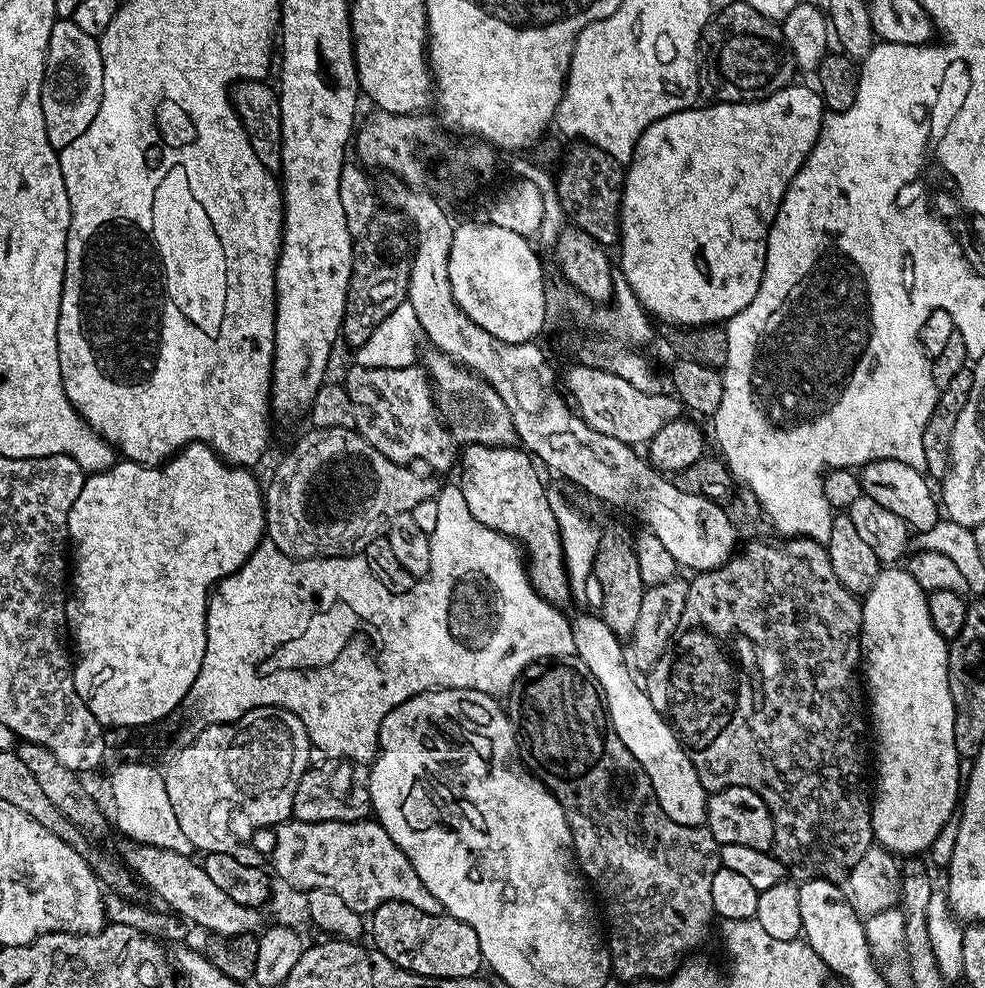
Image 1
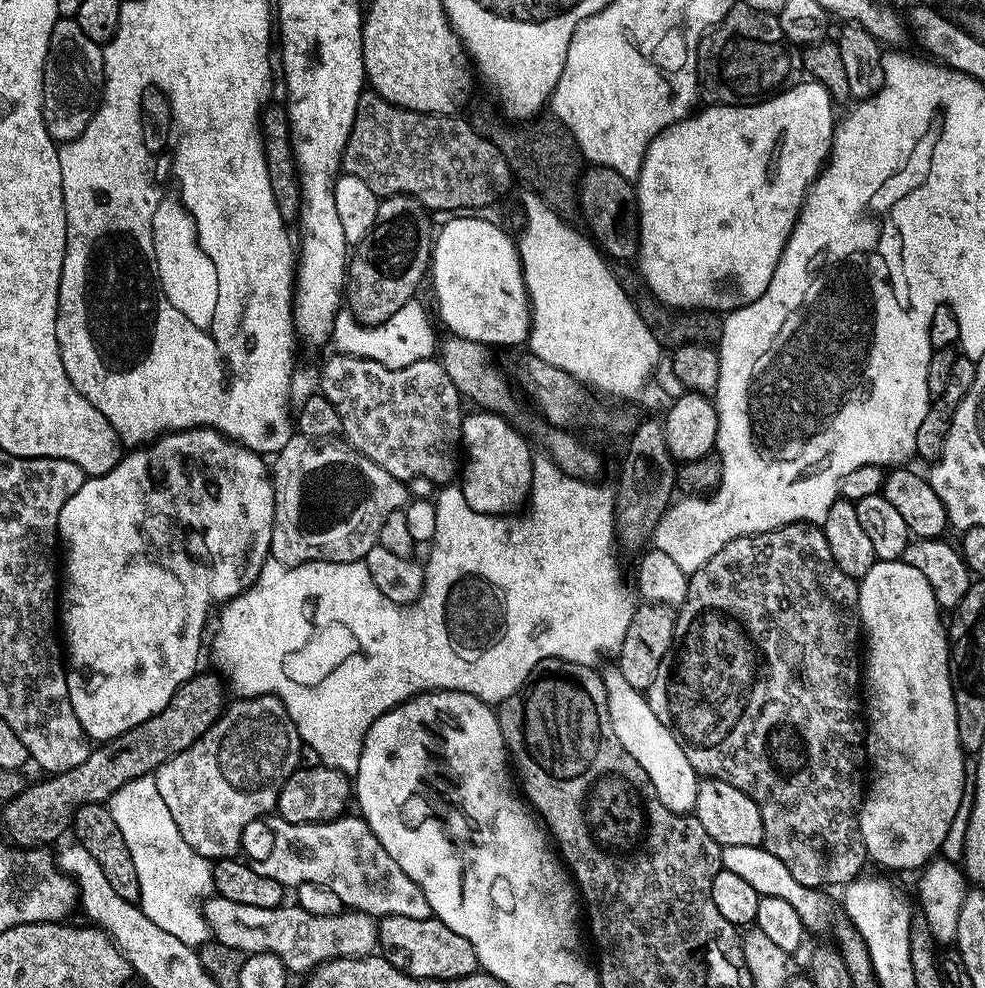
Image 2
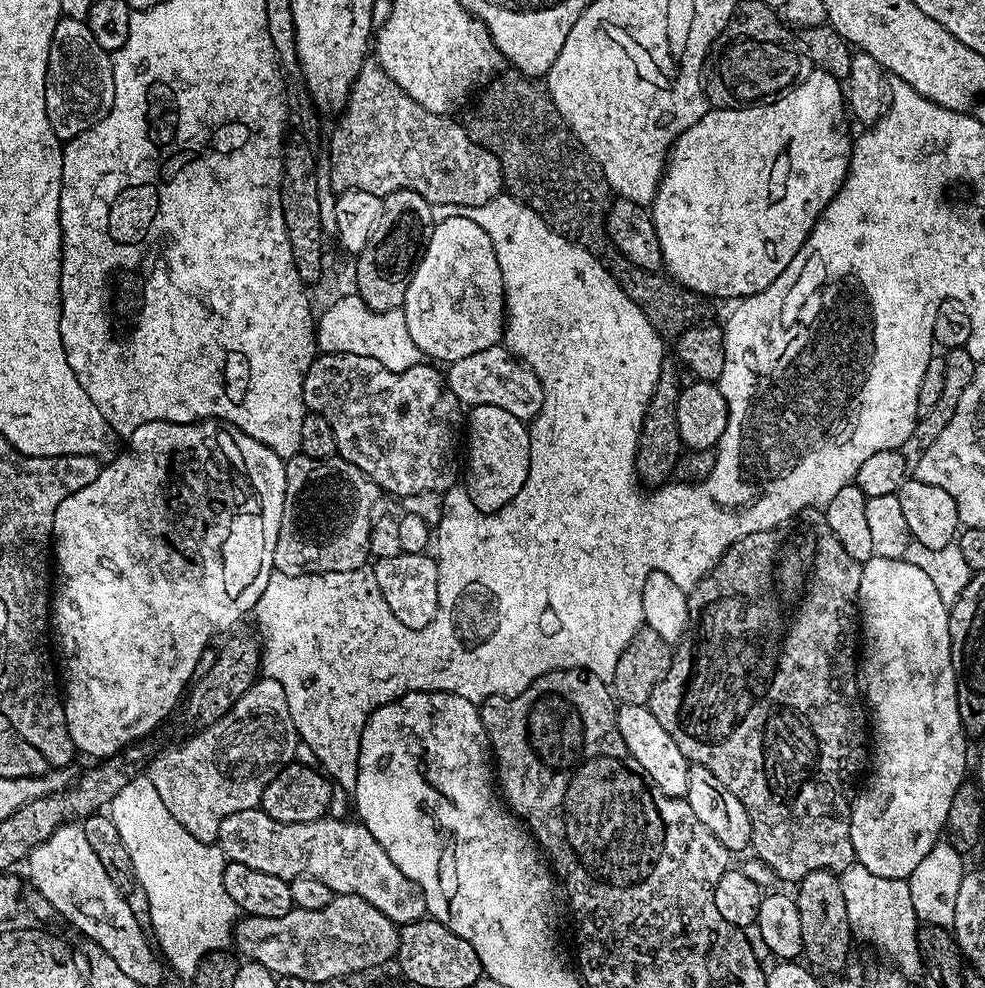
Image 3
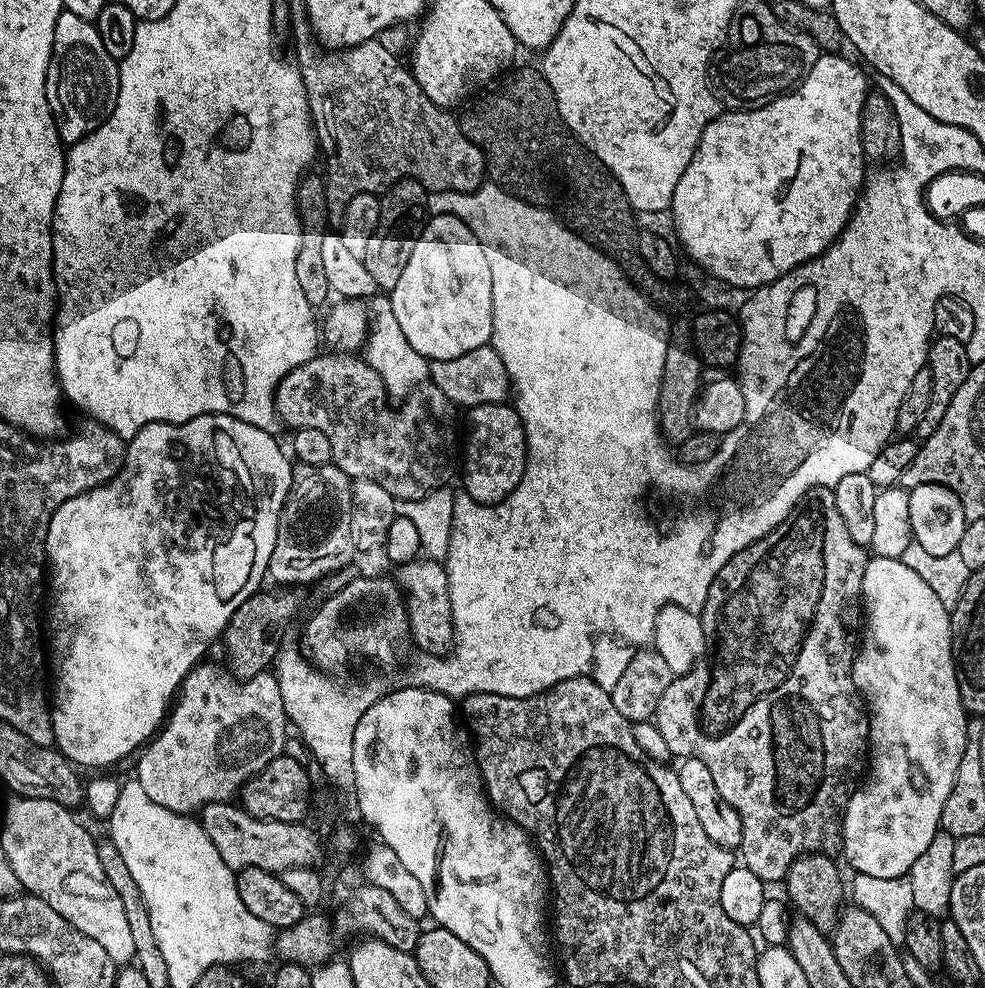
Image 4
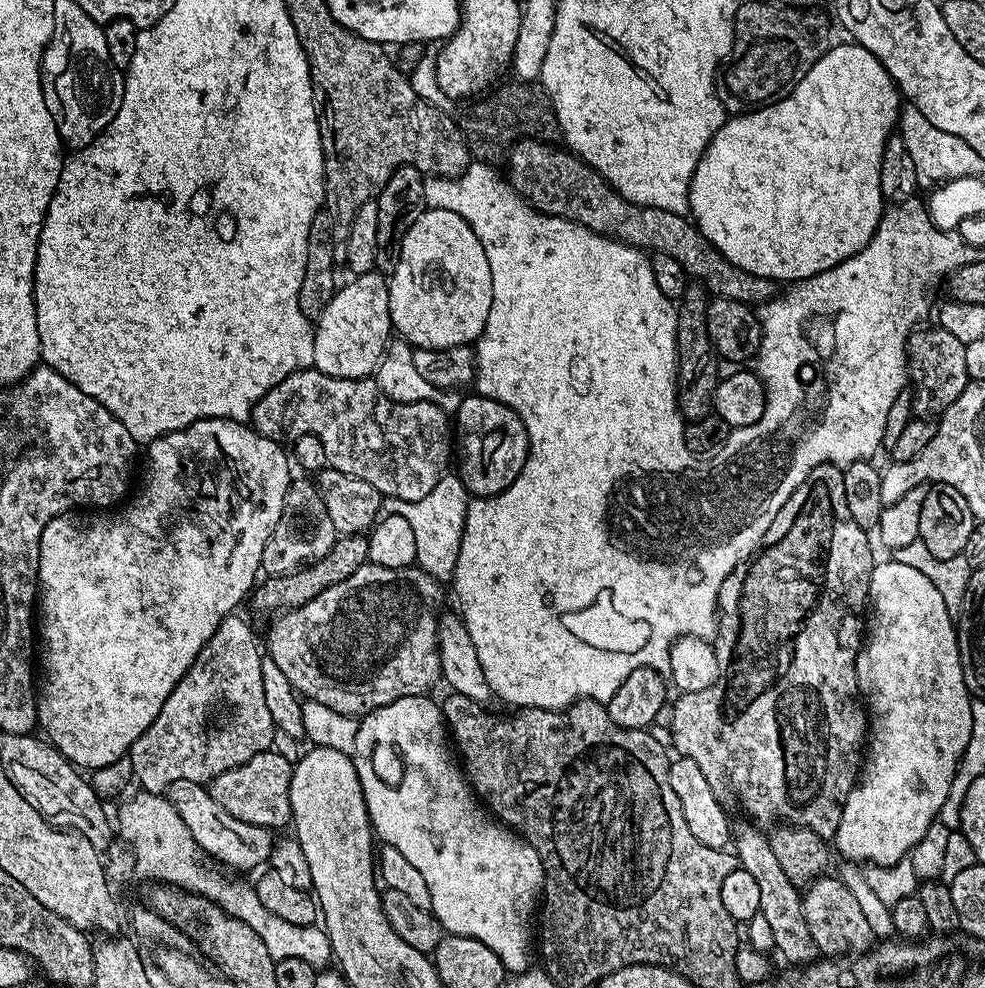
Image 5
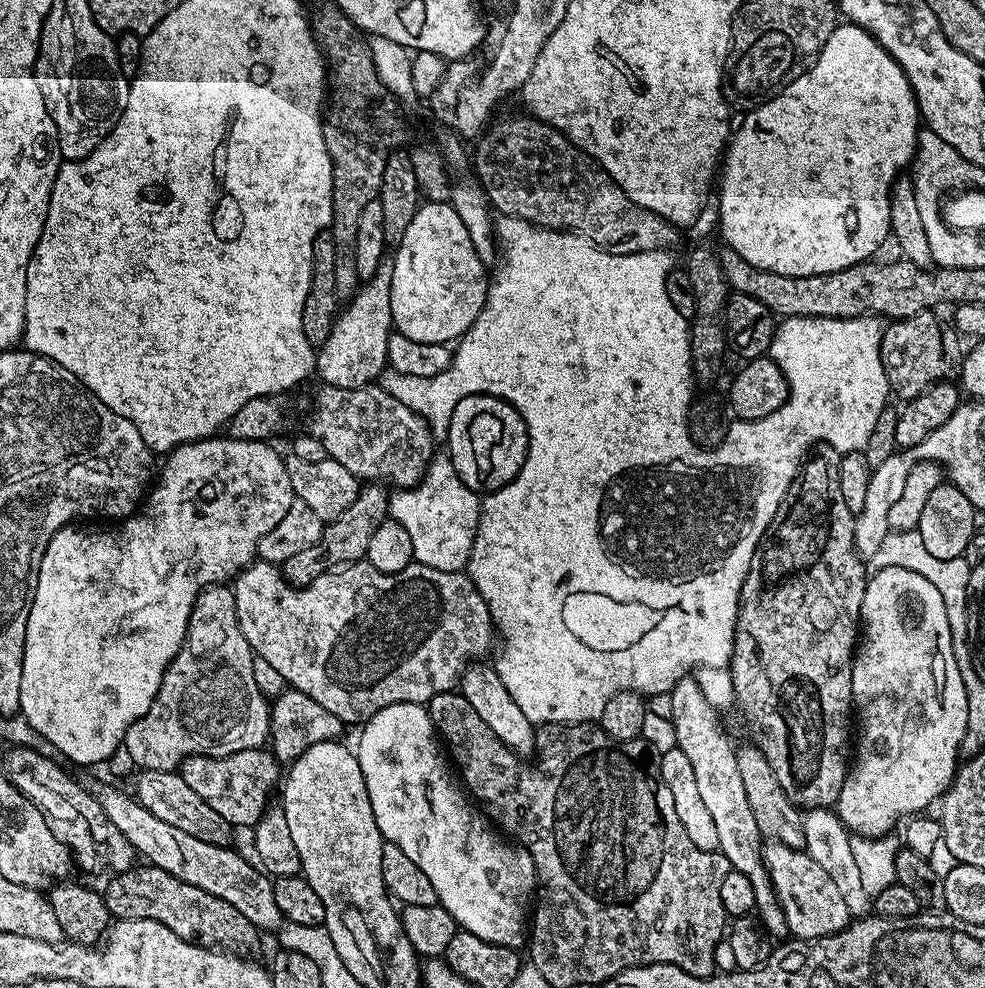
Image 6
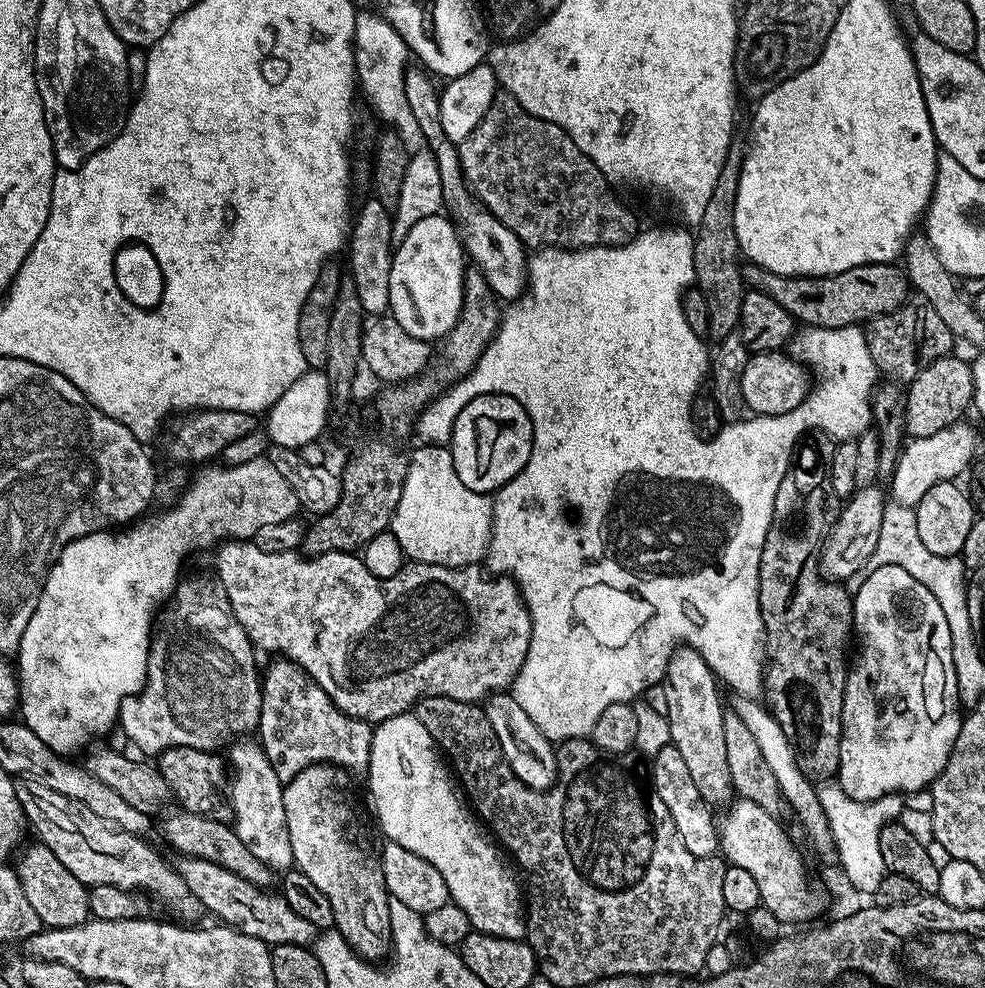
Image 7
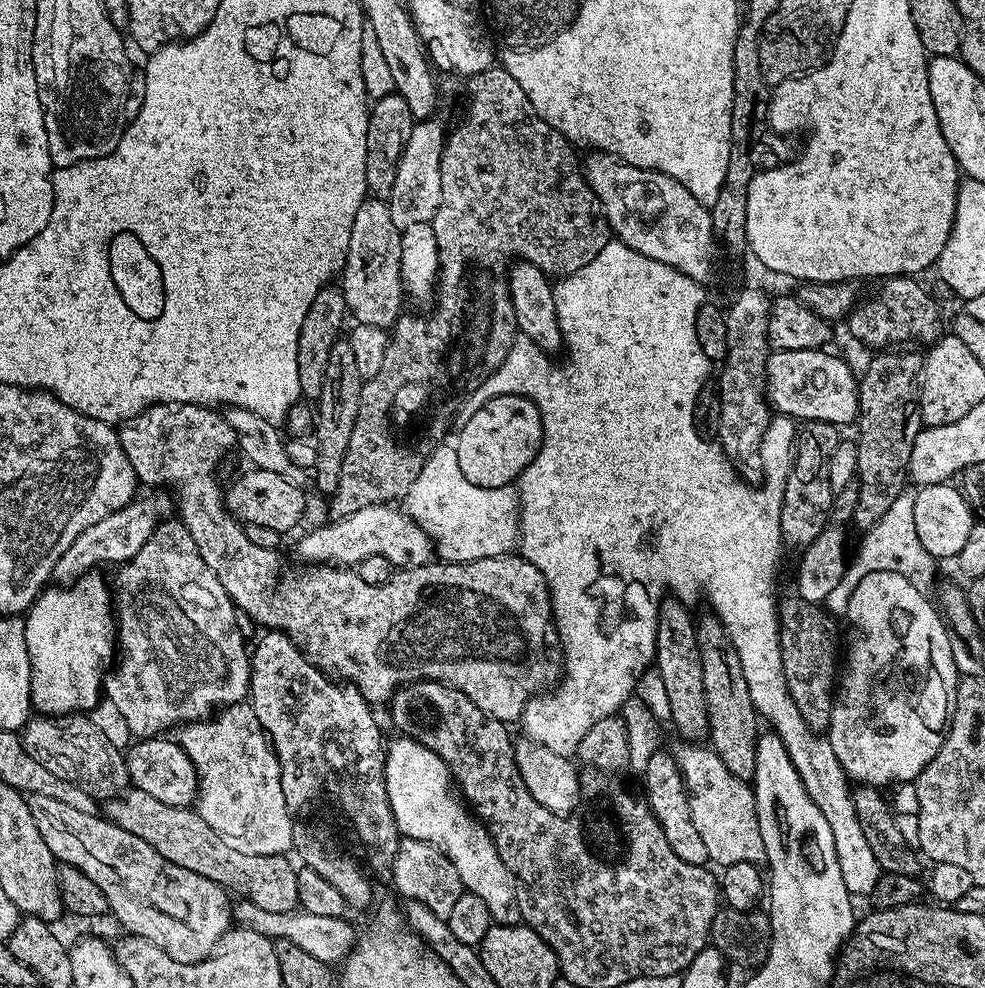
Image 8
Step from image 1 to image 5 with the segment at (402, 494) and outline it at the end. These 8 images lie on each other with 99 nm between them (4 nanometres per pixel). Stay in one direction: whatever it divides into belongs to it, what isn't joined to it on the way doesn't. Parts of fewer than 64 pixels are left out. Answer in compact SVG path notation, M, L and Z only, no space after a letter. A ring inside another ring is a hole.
M293 479L289 483L286 498L282 502L282 514L262 550L260 566L265 577L281 576L296 572L299 568L307 568L336 545L337 537L326 527L328 515L319 487L313 481L312 484L308 481L311 479L300 479L304 480Z

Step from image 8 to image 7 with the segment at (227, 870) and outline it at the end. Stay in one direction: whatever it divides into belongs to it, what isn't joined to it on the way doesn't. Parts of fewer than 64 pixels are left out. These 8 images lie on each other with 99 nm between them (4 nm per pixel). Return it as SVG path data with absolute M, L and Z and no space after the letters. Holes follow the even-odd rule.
M175 810L164 820L164 840L180 856L193 856L202 858L206 862L214 862L234 874L238 878L246 878L251 884L267 889L274 876L273 869L267 868L246 846L242 846L242 838L238 838L235 827L229 826L225 821L216 819L215 815L202 816L198 812Z

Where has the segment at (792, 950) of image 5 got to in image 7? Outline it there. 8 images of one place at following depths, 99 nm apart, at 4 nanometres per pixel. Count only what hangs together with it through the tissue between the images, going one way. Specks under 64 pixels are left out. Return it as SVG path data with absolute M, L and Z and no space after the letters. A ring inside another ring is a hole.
M681 646L668 659L662 687L666 694L667 739L686 761L686 767L698 785L698 794L702 794L710 806L731 801L734 793L730 765L726 762L726 738L722 731L726 705L720 701L721 685L710 666L698 650Z

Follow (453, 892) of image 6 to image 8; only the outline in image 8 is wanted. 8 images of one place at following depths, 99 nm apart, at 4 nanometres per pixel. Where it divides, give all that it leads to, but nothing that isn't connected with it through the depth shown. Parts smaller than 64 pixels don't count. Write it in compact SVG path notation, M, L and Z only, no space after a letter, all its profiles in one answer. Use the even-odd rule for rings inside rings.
M396 739L400 740L387 745L384 753L384 777L390 810L401 837L421 840L440 848L442 854L454 862L465 889L486 902L486 910L490 910L495 923L521 923L514 878L510 870L506 870L488 829L458 795L446 762L442 762L434 750L419 744L417 740Z

